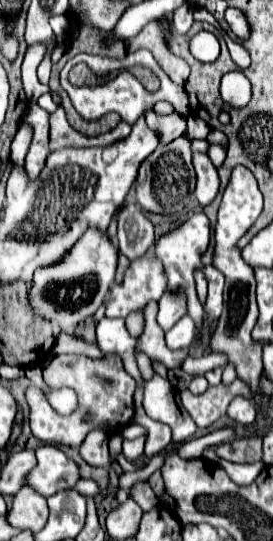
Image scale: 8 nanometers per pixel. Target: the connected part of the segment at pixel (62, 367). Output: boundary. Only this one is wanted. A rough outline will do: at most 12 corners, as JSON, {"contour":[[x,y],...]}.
{"contour":[[56,355],[52,389],[72,387],[80,413],[64,425],[30,425],[52,445],[80,445],[88,431],[126,427],[134,385],[122,357]]}

